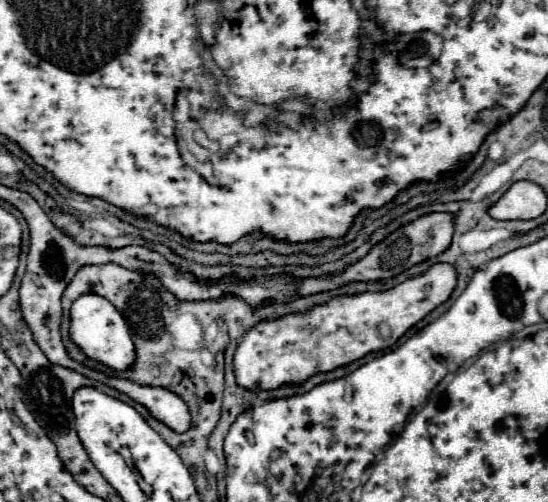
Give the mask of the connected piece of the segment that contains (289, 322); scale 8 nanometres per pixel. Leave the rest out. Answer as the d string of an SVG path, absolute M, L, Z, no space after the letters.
M437 262L423 274L407 278L405 282L383 290L383 292L363 292L353 296L333 296L329 302L313 306L303 314L287 314L275 320L261 320L251 326L243 336L233 356L233 368L237 384L247 390L273 390L287 382L303 382L317 372L329 372L337 366L349 364L363 358L369 352L393 346L411 326L425 318L433 308L443 304L453 288L457 286L457 270L447 262Z

